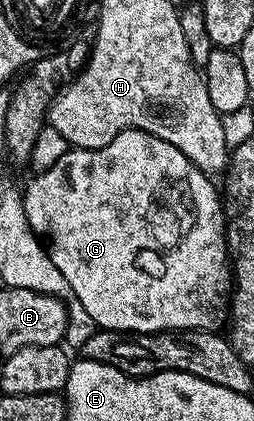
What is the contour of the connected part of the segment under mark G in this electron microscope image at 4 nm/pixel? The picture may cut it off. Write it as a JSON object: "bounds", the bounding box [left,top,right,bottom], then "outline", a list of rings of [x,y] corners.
{"bounds":[21,127,232,335],"outline":[[[129,127],[116,133],[116,137],[112,137],[112,141],[100,149],[69,149],[51,168],[39,171],[33,177],[35,179],[21,192],[22,210],[27,215],[28,225],[44,240],[53,265],[63,273],[71,286],[71,293],[92,317],[95,328],[147,335],[153,331],[218,331],[221,323],[223,326],[227,322],[228,308],[232,303],[232,264],[226,249],[224,203],[219,188],[218,191],[214,188],[215,180],[192,165],[192,161],[188,161],[188,157],[184,157],[176,145],[168,145],[168,141],[141,131],[139,127]]]}

